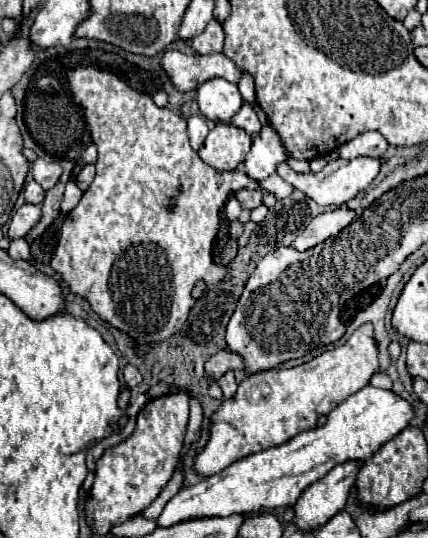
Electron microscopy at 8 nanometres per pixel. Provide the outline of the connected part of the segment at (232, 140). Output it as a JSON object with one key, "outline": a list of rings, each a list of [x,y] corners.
{"outline":[[[216,123],[198,149],[198,155],[204,163],[218,171],[232,171],[244,161],[250,145],[252,137],[246,131],[228,123]]]}

